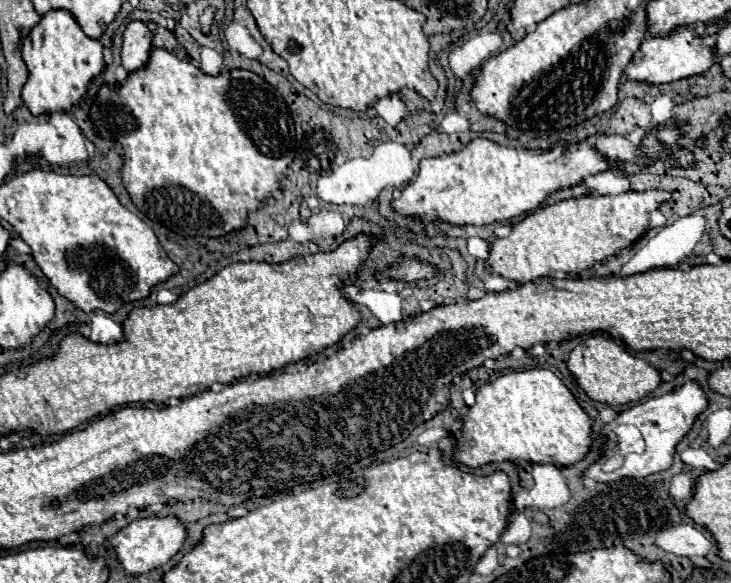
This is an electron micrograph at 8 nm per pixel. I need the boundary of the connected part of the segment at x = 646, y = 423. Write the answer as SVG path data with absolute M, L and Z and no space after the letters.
M685 380L681 388L675 388L663 396L649 398L645 402L639 402L639 404L623 410L617 416L615 424L633 424L633 426L620 425L615 429L616 440L619 443L618 450L614 451L612 457L604 460L602 468L601 462L595 462L585 472L585 476L593 478L597 482L611 482L611 480L617 480L623 476L645 478L649 474L667 470L673 464L673 454L675 454L677 442L691 430L695 418L707 408L707 404L709 404L709 400L707 400L707 394L703 392L701 384L695 380Z

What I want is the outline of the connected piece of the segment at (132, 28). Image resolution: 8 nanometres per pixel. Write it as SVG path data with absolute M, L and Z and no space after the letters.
M129 22L123 34L123 50L121 60L127 72L135 72L143 68L149 60L153 34L143 22Z

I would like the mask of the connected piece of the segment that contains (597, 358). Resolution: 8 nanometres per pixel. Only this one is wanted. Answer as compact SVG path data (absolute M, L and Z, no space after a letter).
M591 334L583 338L585 340L581 340L581 344L575 346L569 356L569 370L575 374L579 386L589 398L611 406L621 406L641 400L661 384L659 372L647 360L627 352L617 340L603 334Z

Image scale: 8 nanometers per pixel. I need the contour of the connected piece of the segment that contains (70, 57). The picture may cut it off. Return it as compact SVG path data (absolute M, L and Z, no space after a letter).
M51 10L23 40L23 60L29 68L29 80L21 98L33 116L51 112L69 112L87 92L91 80L105 68L103 46L83 34L67 10Z

